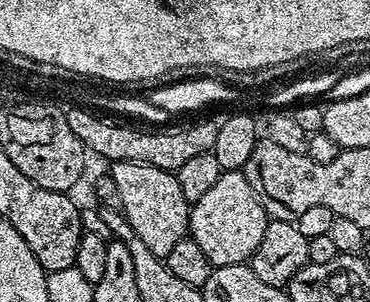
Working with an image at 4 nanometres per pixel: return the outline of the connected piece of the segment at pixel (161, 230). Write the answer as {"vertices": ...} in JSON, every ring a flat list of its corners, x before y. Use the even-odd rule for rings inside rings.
{"vertices":[[116,161,109,166,108,176,116,179,116,188,120,190,121,212,126,214,126,221,132,223,132,231,140,235,144,247,152,255,163,259,188,235,190,228,191,202,184,199,180,191,177,176,171,170,152,167,135,161]]}

